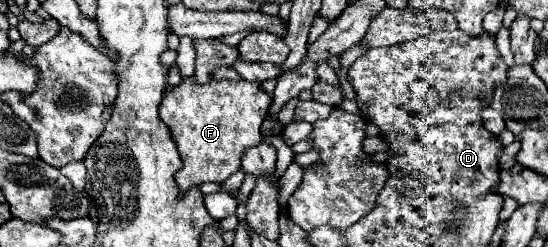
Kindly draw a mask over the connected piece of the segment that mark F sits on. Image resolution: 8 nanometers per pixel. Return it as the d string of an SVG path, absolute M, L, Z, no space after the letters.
M194 76L182 78L160 104L160 118L170 128L184 162L176 172L176 182L182 192L200 182L224 182L240 168L240 158L246 148L260 142L260 126L268 114L272 96L258 82L246 80L210 80L198 84Z

